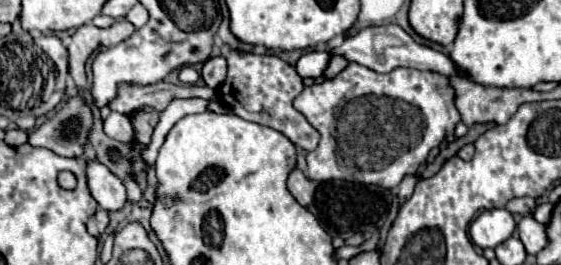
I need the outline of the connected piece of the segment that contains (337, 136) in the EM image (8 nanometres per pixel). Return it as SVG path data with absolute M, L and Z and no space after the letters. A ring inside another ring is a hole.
M351 62L335 78L305 86L293 102L293 106L321 134L319 146L307 154L305 174L317 182L349 180L359 184L395 188L407 174L415 174L421 162L427 160L429 150L439 146L443 138L455 130L455 124L461 120L461 116L453 104L453 98L453 90L451 86L447 86L447 76L411 68L395 68L389 74L379 74Z

